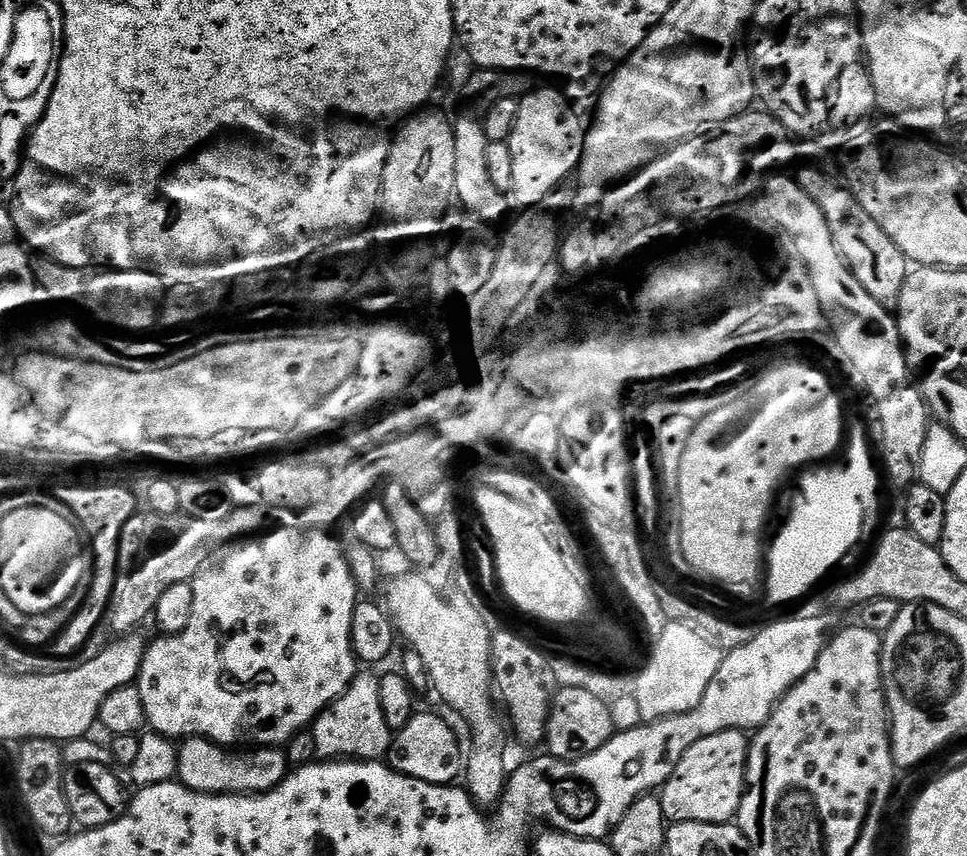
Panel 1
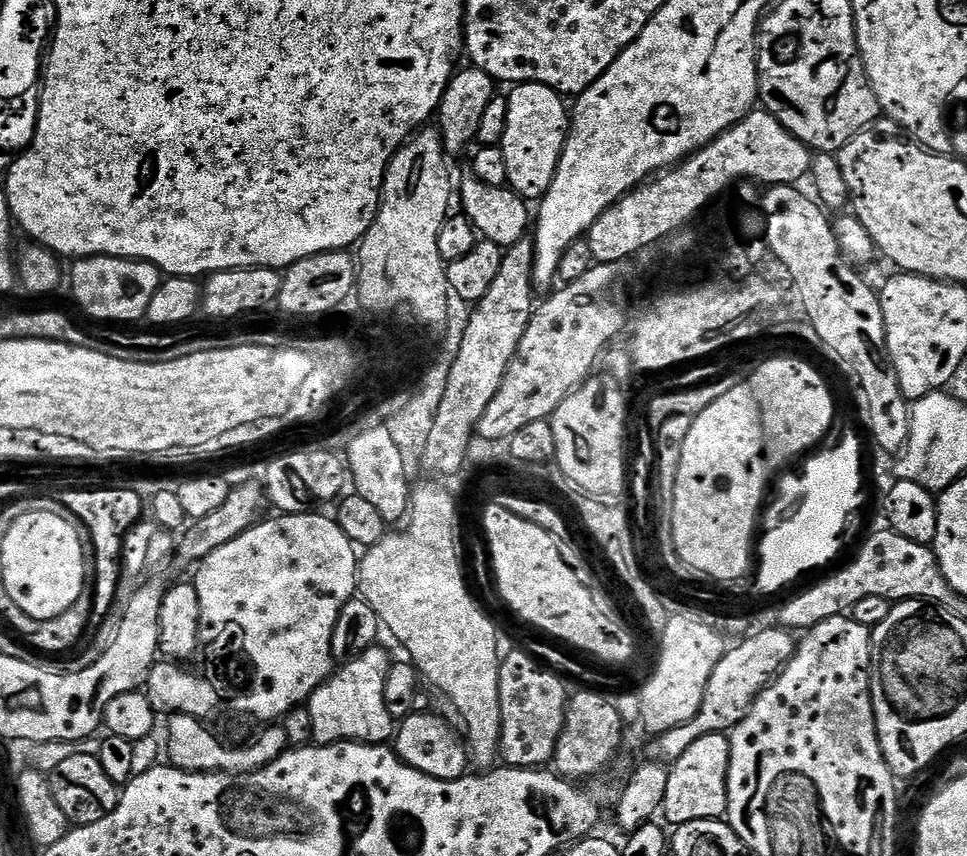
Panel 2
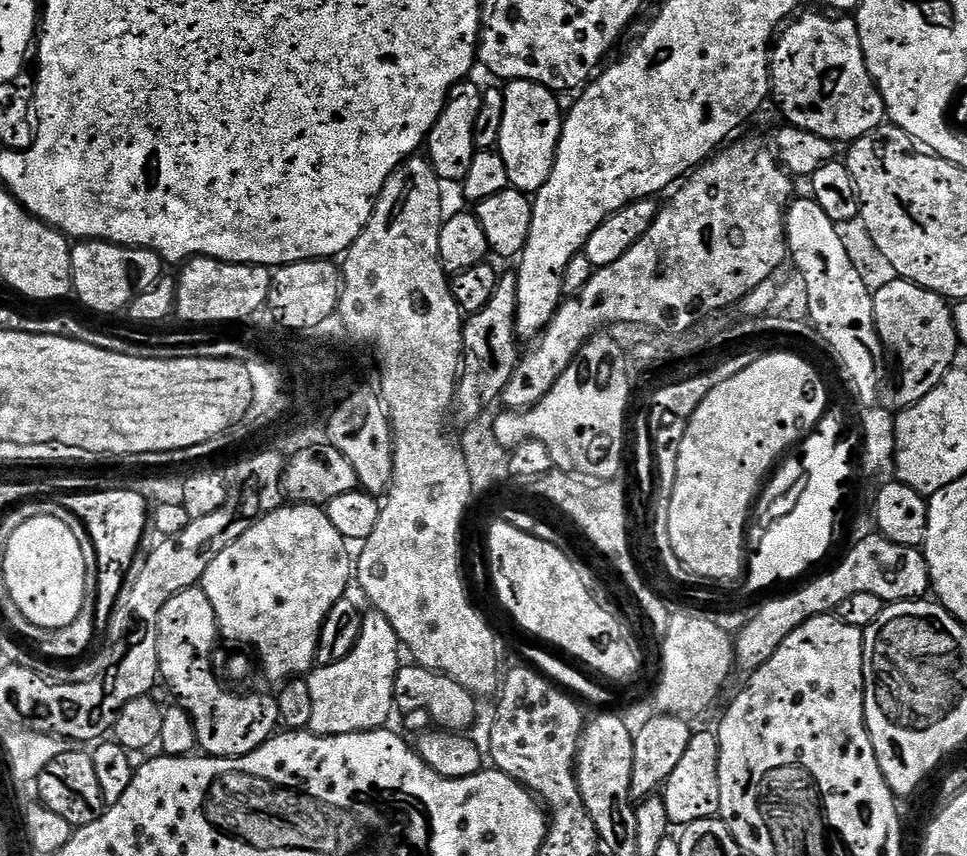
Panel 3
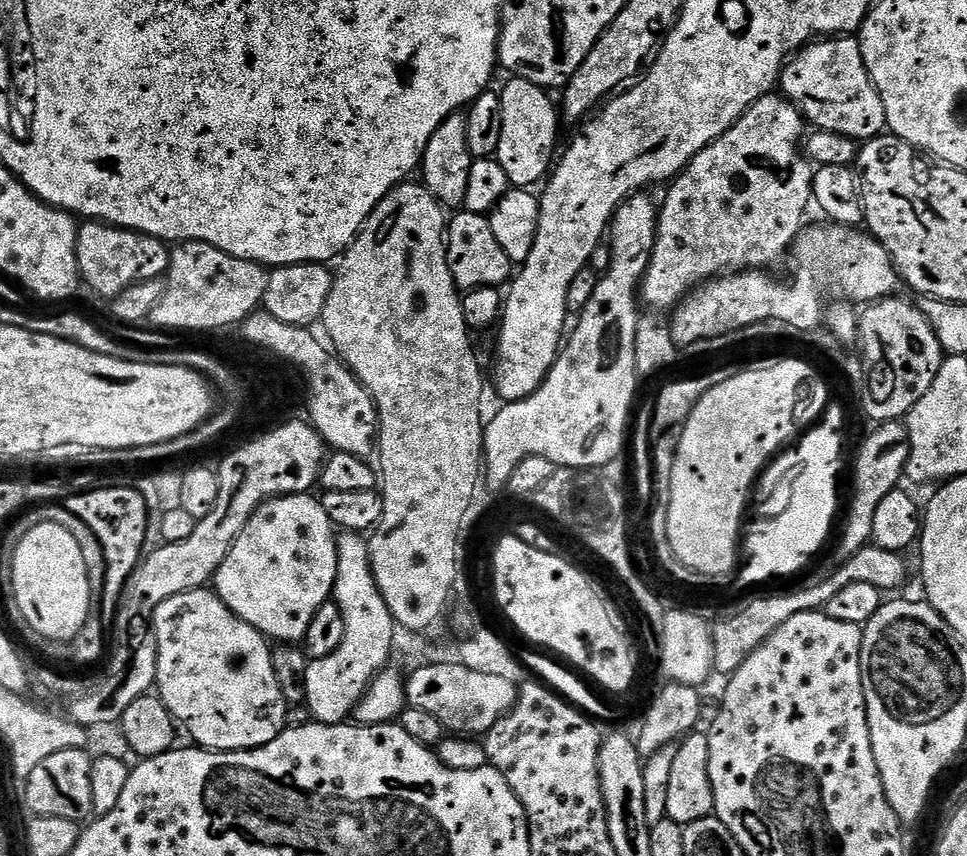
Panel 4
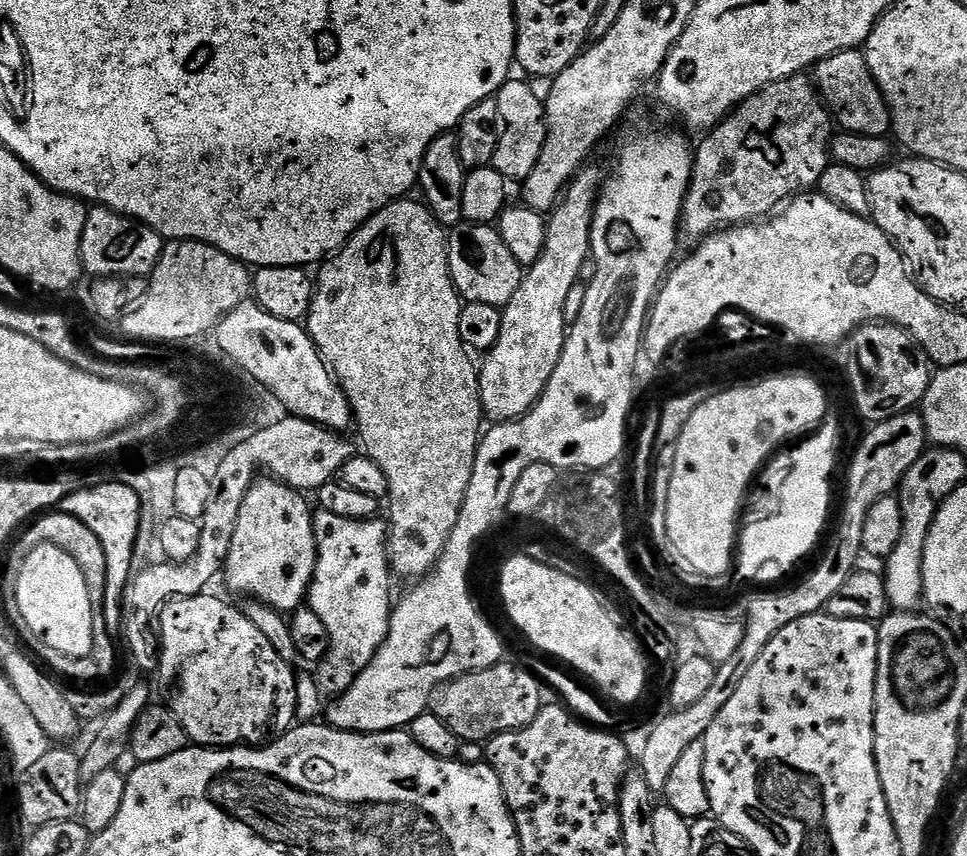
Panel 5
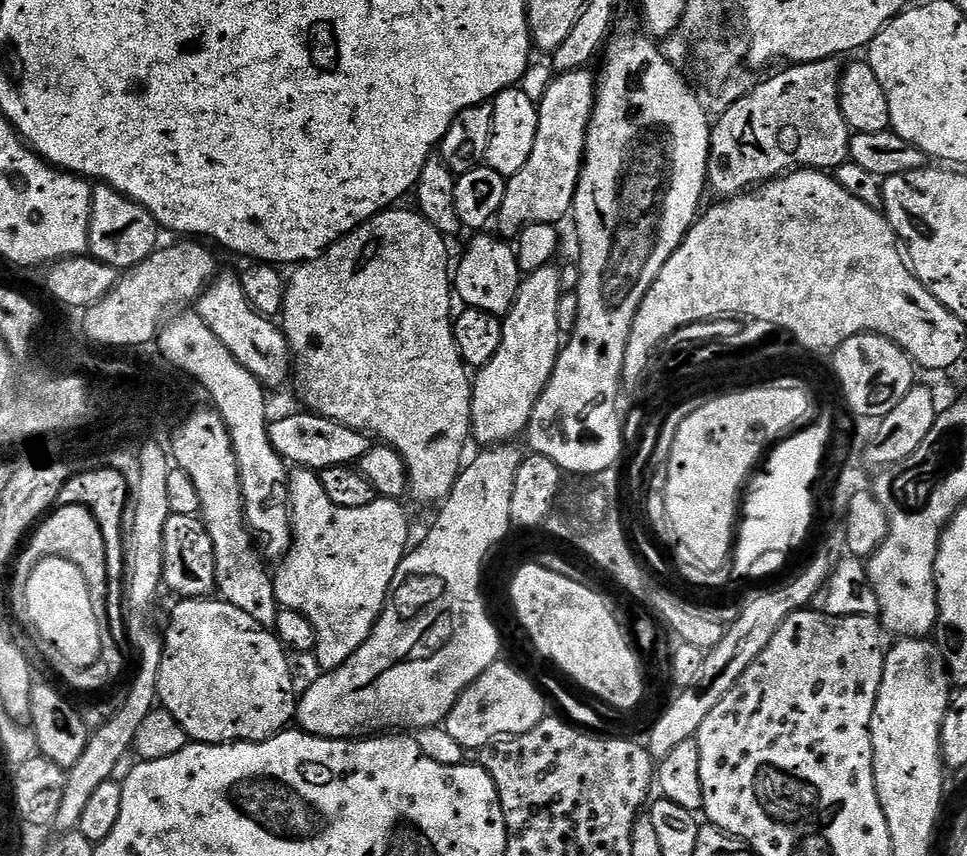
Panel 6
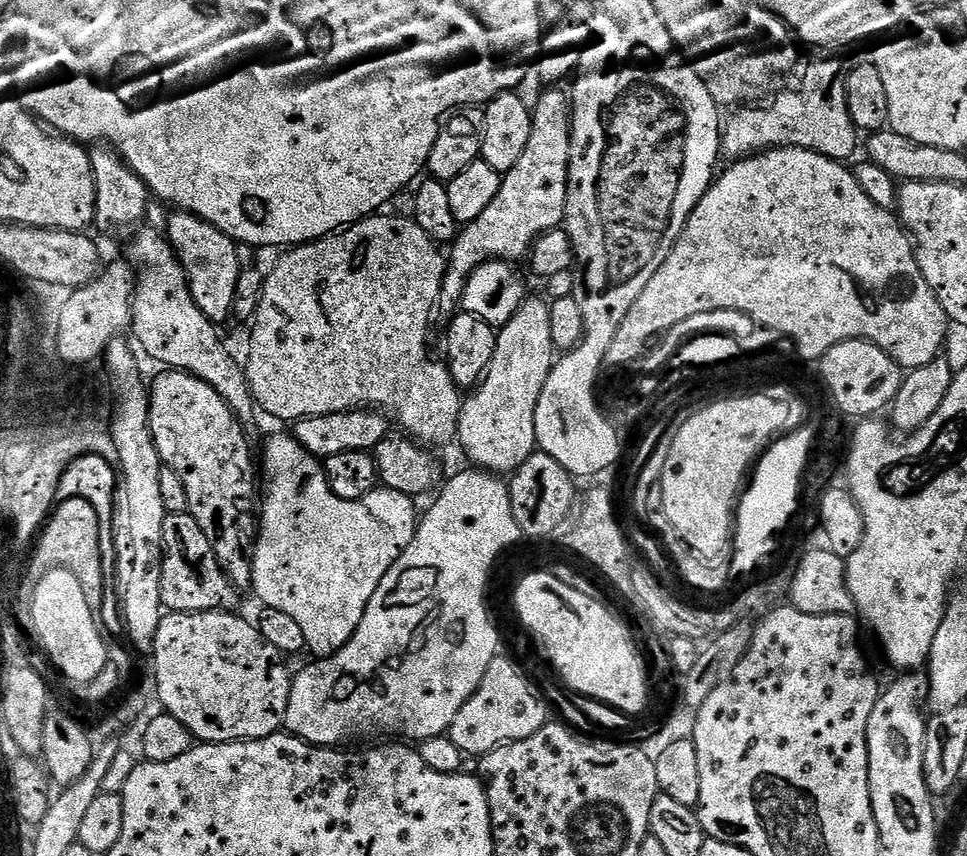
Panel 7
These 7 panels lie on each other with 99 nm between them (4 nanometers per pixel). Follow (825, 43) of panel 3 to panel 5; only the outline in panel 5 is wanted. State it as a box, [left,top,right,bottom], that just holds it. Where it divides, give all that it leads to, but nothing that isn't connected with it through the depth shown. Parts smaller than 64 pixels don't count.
[814,51,892,136]

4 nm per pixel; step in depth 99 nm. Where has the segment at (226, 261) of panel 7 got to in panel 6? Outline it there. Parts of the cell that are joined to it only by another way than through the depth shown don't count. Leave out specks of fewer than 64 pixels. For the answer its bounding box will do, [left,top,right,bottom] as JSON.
[194,271,293,389]

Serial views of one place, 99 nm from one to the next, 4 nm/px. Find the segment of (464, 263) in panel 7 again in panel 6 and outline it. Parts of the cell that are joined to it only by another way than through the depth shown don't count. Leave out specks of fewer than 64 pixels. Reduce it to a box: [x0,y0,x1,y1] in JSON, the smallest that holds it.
[503,70,598,213]

